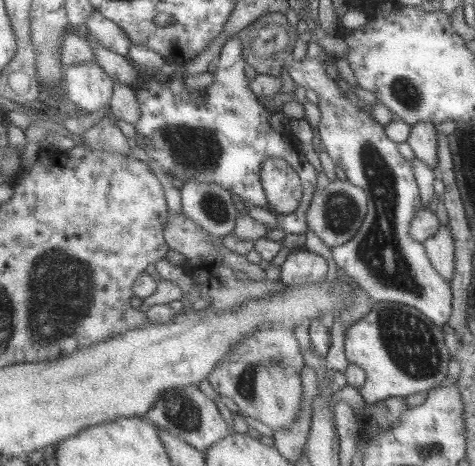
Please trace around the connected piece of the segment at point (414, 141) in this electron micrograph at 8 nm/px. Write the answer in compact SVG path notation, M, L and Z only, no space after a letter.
M418 122L413 125L408 144L415 156L427 162L433 171L439 173L440 135L437 124L433 122Z

